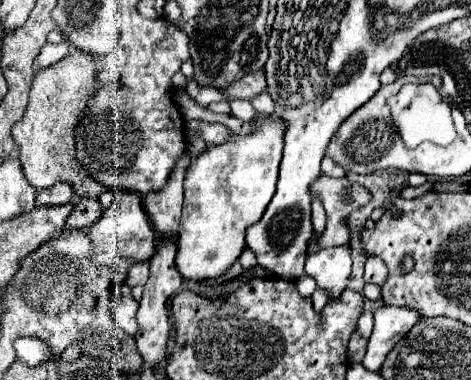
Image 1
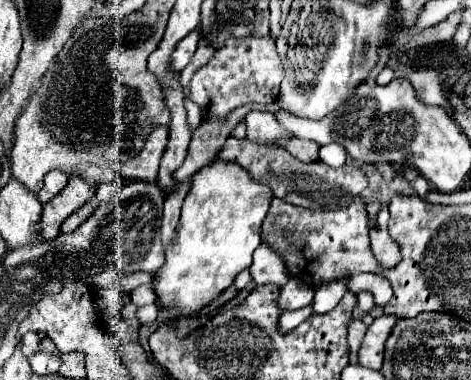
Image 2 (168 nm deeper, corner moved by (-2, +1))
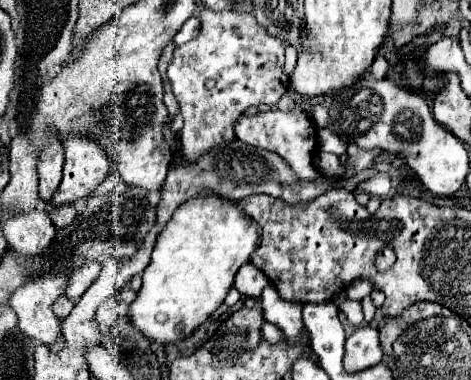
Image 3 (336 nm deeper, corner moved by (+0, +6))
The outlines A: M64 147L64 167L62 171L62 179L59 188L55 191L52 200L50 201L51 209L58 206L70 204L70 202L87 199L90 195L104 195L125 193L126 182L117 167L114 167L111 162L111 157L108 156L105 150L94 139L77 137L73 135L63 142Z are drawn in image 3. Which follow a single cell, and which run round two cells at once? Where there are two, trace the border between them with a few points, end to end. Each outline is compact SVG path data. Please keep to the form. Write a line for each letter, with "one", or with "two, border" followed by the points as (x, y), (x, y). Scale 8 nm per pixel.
A: two, border (112, 165), (105, 177), (91, 192), (92, 194)

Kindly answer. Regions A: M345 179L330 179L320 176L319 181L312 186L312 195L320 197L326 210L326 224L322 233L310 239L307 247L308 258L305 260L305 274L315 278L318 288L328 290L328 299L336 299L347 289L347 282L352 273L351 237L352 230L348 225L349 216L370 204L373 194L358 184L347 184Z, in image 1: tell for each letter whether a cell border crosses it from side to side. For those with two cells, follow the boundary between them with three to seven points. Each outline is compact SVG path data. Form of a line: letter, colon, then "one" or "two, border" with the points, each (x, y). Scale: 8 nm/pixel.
A: two, border (349, 247), (344, 245), (322, 247), (308, 255)

